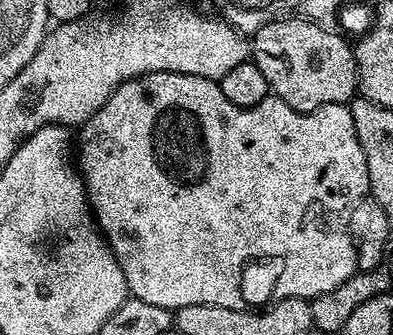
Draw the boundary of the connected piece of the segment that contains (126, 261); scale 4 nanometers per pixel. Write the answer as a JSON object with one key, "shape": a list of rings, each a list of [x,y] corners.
{"shape":[[[149,73],[142,75],[139,79],[130,79],[125,81],[111,94],[109,101],[105,101],[105,105],[101,105],[101,109],[97,109],[97,113],[93,113],[93,117],[89,117],[89,121],[85,121],[77,131],[79,134],[79,143],[77,139],[77,167],[83,177],[83,185],[87,188],[87,201],[91,205],[91,210],[95,216],[95,222],[103,238],[110,245],[112,253],[117,257],[117,261],[121,265],[121,269],[125,272],[125,281],[127,282],[128,292],[134,298],[141,301],[149,301],[149,305],[161,305],[167,311],[174,312],[181,309],[185,305],[221,305],[221,309],[244,309],[245,304],[248,308],[259,309],[264,306],[265,300],[262,299],[263,291],[259,287],[247,287],[243,291],[243,278],[251,275],[255,271],[255,267],[251,263],[272,263],[271,271],[275,276],[271,279],[271,288],[268,289],[268,300],[276,299],[305,299],[313,300],[321,293],[329,293],[329,289],[337,289],[337,285],[341,285],[345,281],[349,281],[349,277],[355,274],[357,270],[357,253],[355,252],[355,243],[352,241],[350,234],[346,230],[334,231],[331,227],[319,223],[319,218],[326,211],[346,212],[352,203],[355,203],[363,196],[366,196],[371,190],[369,185],[369,165],[365,165],[365,153],[361,149],[361,141],[357,141],[357,129],[353,129],[353,117],[351,116],[351,108],[345,103],[334,103],[333,105],[325,105],[318,107],[312,111],[295,111],[289,105],[285,105],[285,101],[268,97],[262,99],[257,105],[252,107],[238,107],[233,105],[233,101],[229,101],[229,97],[225,97],[225,93],[221,93],[218,82],[214,79],[206,79],[205,77],[197,77],[193,73]]]}

